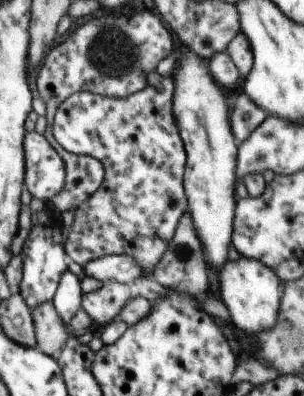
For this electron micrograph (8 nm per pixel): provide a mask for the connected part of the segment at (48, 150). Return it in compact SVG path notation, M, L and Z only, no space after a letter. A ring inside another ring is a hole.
M25 133L23 149L27 149L27 191L35 199L51 203L63 185L63 159L45 135Z

